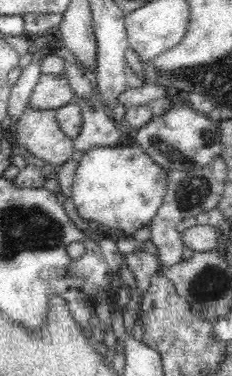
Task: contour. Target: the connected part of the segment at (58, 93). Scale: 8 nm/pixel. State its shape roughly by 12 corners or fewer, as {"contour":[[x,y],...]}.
{"contour":[[40,74],[28,105],[56,110],[75,96],[65,74]]}

